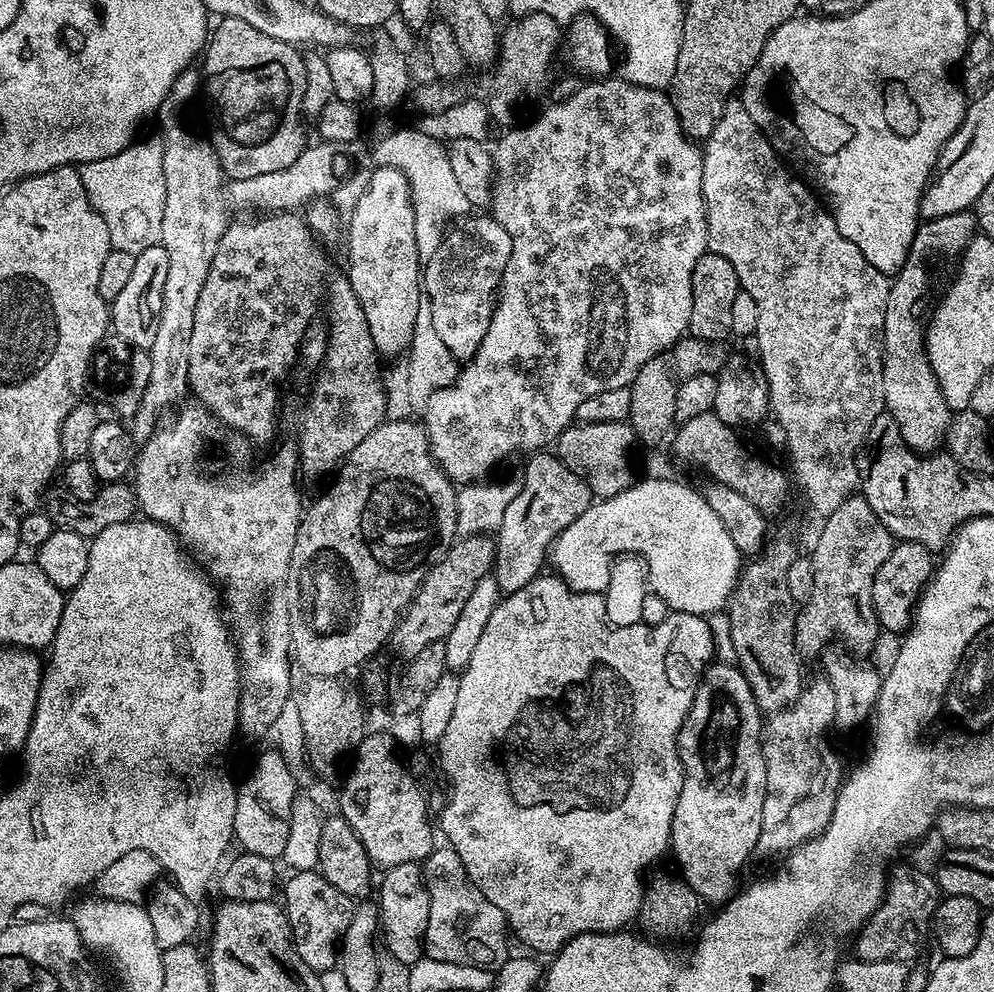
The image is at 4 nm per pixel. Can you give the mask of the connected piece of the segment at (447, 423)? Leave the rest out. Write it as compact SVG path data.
M596 78L584 82L577 92L570 93L565 100L556 100L549 108L542 109L529 124L520 122L509 127L505 131L508 133L496 145L491 145L494 179L490 212L510 234L512 253L506 262L492 317L482 334L478 350L461 367L456 381L448 388L430 394L422 406L422 423L428 434L428 443L432 446L436 463L453 485L475 484L491 477L495 473L492 471L503 460L510 459L512 452L531 454L547 449L573 423L576 408L582 406L586 398L594 398L594 394L602 394L602 390L629 387L638 370L650 362L650 358L671 349L688 332L694 262L698 262L698 258L708 251L708 227L702 194L704 153L701 145L684 133L671 99L661 89L632 84L623 78L612 79Z

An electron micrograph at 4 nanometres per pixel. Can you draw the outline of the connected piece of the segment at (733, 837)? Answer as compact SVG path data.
M713 662L694 694L694 702L676 736L680 761L684 767L682 794L672 823L671 855L676 855L679 875L701 901L715 906L732 899L737 891L736 875L756 852L758 834L762 834L762 802L766 798L766 762L763 761L762 711L746 682L743 672L732 662Z

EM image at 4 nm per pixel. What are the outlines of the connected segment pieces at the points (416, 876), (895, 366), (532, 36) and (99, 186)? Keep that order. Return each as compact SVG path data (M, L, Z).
M419 863L399 864L387 869L380 880L380 910L379 931L382 933L383 947L411 966L425 955L424 935L426 922L430 922L430 894L424 881L424 869Z
M971 211L924 220L917 227L908 257L890 280L884 315L884 406L887 415L898 422L898 430L906 446L921 454L941 451L953 413L934 378L928 352L924 349L926 313L930 308L928 295L932 292L932 267L942 263L947 256L959 257L964 245L972 241L977 232L976 217Z
M525 12L515 17L516 21L498 36L498 59L495 61L496 73L492 76L492 89L486 93L489 114L496 124L512 126L521 119L524 107L539 94L548 80L552 68L552 55L556 43L561 43L562 28L550 14Z
M159 138L139 139L108 158L89 160L79 167L83 188L88 200L105 222L114 220L114 216L160 216L165 212L166 180L162 169L164 157L163 141Z

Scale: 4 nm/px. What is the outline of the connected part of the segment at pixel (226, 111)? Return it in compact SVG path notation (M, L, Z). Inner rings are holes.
M233 16L223 17L220 25L211 29L207 45L202 53L204 68L202 67L202 92L208 95L208 132L207 139L212 148L218 154L220 169L224 171L225 177L232 180L257 178L260 174L272 174L275 171L286 170L292 162L297 161L298 156L303 153L306 147L304 140L304 123L306 117L302 110L302 90L306 90L306 66L301 49L295 44L278 42L278 38L270 38L270 34L262 34L262 30L254 30L250 22L242 22L242 18Z

